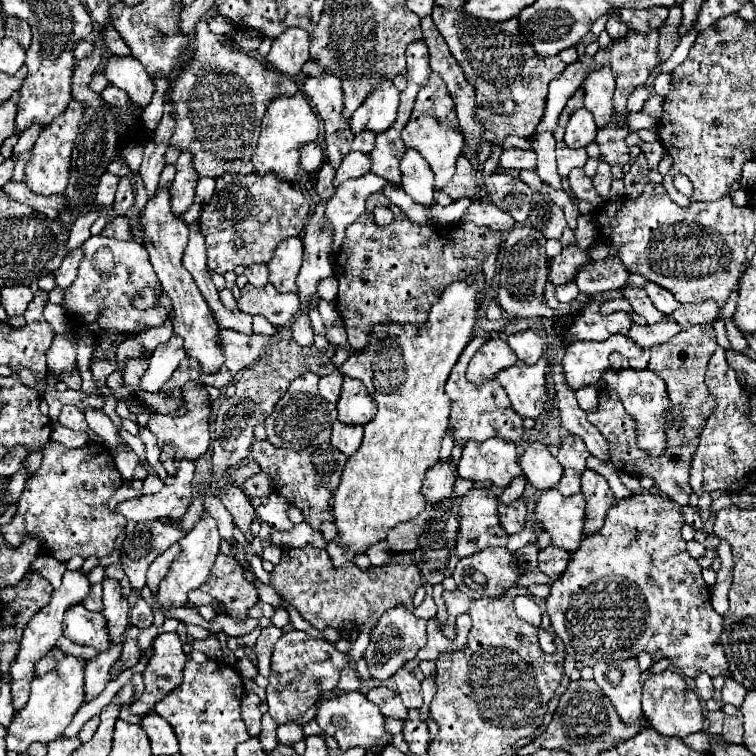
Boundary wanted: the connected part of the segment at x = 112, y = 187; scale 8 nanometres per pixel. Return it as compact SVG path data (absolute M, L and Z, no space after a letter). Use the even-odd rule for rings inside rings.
M107 171L107 173L103 175L103 179L99 181L99 187L97 187L97 205L101 205L101 207L113 205L117 185L119 185L119 177Z

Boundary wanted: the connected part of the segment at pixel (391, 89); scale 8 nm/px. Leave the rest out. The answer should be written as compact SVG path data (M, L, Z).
M385 79L351 117L351 131L355 135L361 131L371 131L375 135L387 131L397 119L397 107L399 91L393 81Z

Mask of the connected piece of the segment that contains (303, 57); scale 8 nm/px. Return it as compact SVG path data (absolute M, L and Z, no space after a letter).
M303 29L285 31L273 41L267 61L281 73L293 77L301 71L303 63L309 59L309 35Z

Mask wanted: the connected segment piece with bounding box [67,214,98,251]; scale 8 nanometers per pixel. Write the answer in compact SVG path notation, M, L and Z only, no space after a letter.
M96 214L87 215L87 217L80 216L73 229L71 229L71 235L69 235L69 241L67 241L67 251L73 251L77 249L81 243L85 243L85 239L89 237L89 229L91 225L95 223L98 216Z

